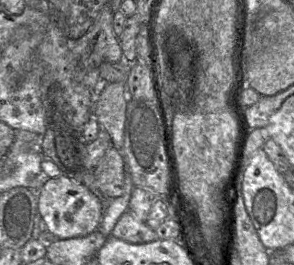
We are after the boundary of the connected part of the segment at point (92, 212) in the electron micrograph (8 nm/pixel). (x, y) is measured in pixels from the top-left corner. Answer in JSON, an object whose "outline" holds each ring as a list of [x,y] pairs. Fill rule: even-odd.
{"outline":[[[65,175],[46,178],[37,194],[38,212],[48,232],[58,240],[84,237],[97,230],[103,218],[102,201],[86,186]]]}

